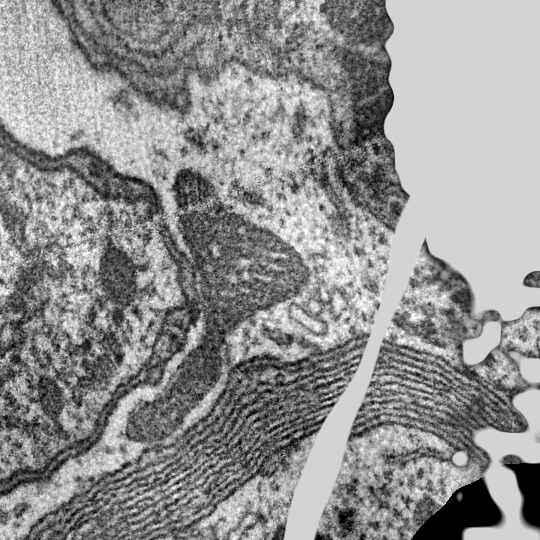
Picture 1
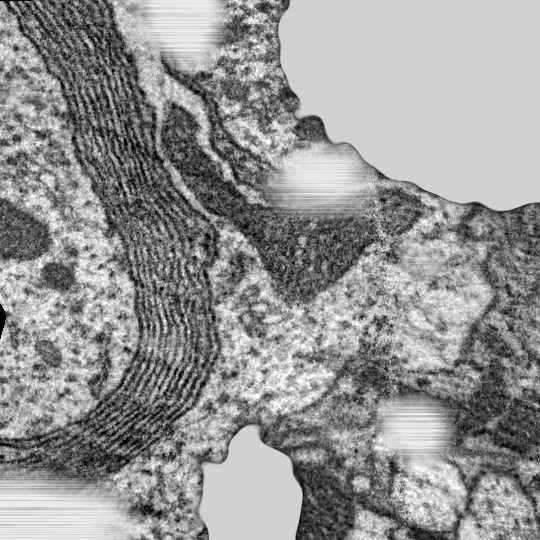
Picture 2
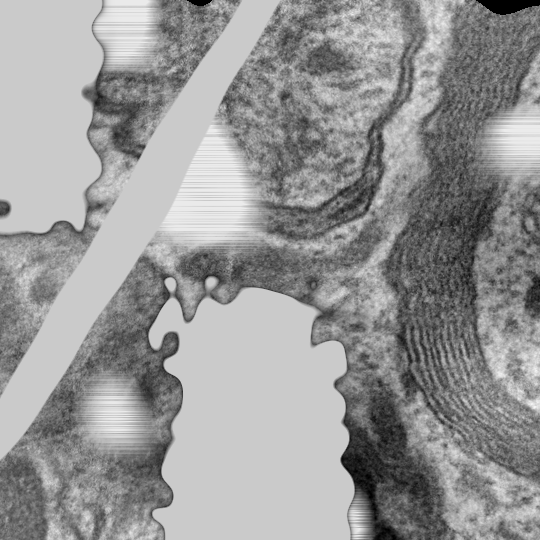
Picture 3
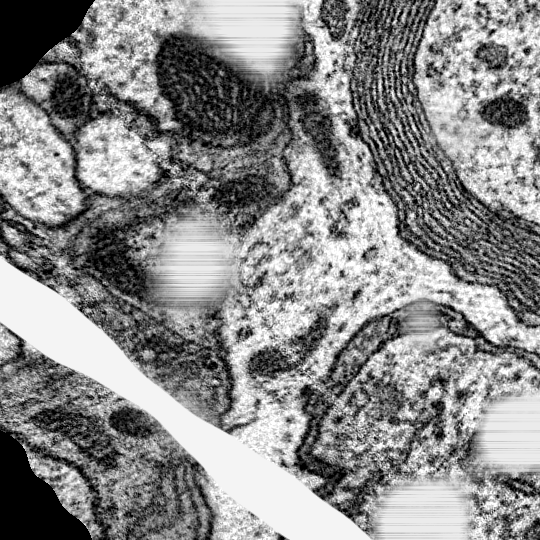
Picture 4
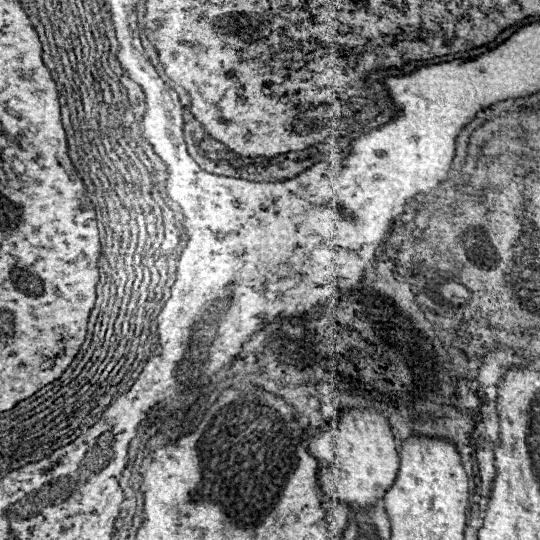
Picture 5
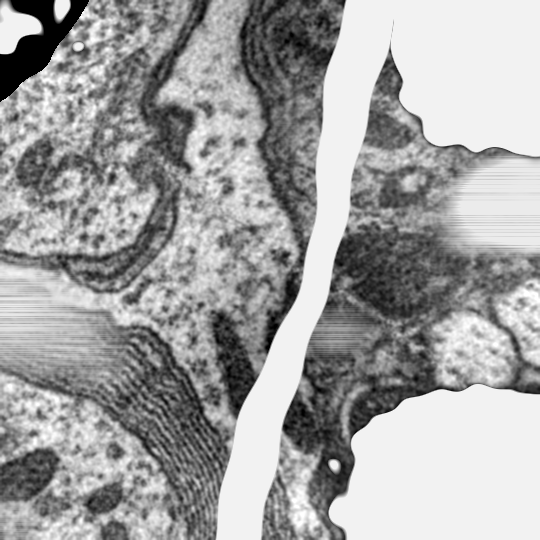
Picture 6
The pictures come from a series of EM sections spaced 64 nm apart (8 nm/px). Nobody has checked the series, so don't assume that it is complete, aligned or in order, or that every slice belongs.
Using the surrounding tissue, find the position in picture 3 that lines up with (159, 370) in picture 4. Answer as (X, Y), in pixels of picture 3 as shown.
(112, 326)

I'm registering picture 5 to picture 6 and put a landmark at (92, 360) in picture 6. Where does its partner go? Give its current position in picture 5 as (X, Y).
(131, 193)

